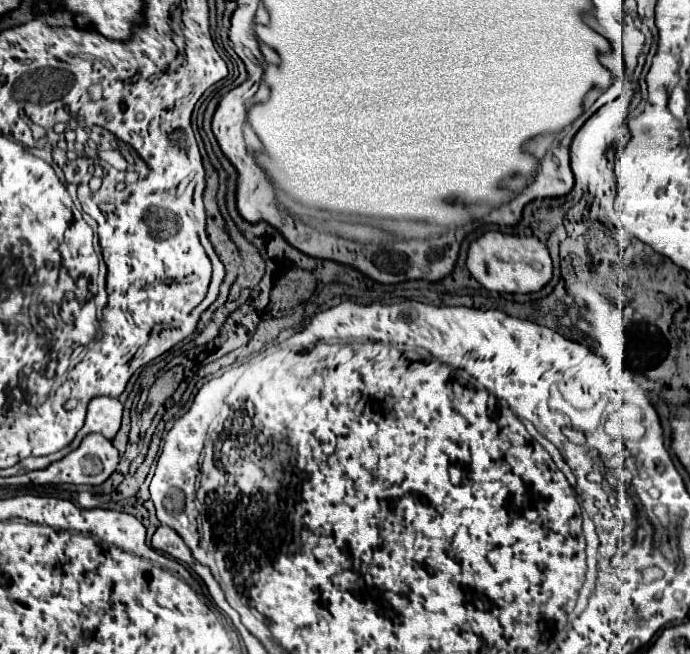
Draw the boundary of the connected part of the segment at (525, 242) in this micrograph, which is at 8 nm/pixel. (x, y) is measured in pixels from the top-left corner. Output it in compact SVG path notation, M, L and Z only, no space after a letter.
M497 230L483 234L469 246L467 268L473 278L487 290L509 294L527 294L541 290L553 278L551 254L543 240L537 236L509 236Z

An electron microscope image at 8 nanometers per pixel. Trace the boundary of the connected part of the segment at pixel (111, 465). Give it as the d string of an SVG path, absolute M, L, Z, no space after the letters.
M87 434L83 438L81 446L77 450L69 452L63 460L53 462L45 470L33 470L33 472L17 476L17 486L23 486L23 484L89 484L89 486L97 486L97 484L103 484L117 470L117 464L119 464L119 452L113 446L113 442L105 440L105 436L101 436L101 434Z

